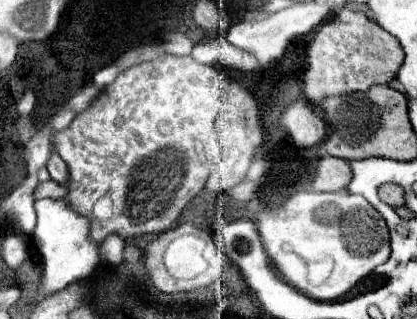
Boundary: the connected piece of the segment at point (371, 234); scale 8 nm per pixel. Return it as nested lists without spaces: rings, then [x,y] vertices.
[[[299,190],[295,192],[281,208],[263,210],[257,214],[257,228],[261,234],[263,248],[273,260],[275,268],[283,280],[295,286],[299,292],[315,300],[337,300],[347,294],[359,280],[371,274],[379,264],[389,260],[389,228],[383,216],[363,198],[351,196],[347,192],[313,192]]]

